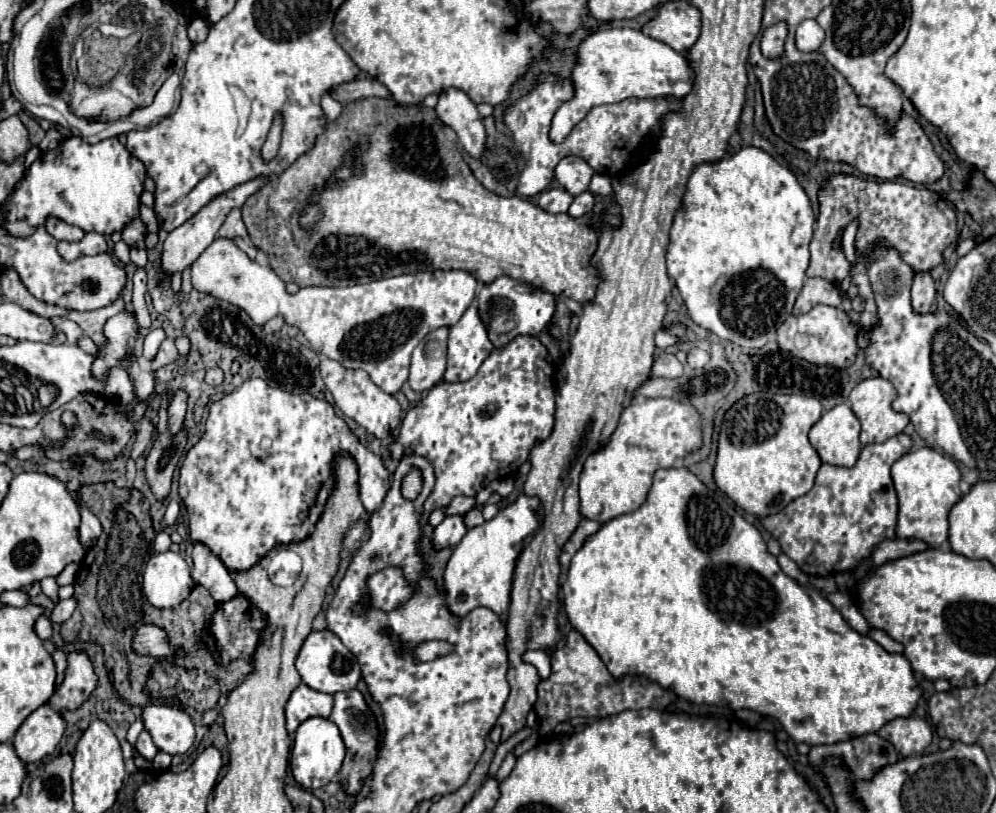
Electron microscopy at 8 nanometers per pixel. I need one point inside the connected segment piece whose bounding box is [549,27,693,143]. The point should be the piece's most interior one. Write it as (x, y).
(612, 64)

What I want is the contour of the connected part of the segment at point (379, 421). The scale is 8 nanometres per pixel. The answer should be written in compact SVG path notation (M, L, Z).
M323 357L319 363L321 377L327 385L327 389L333 393L335 405L353 421L357 421L361 427L365 427L367 432L378 439L384 439L391 433L393 427L397 427L402 420L402 409L399 401L395 397L379 389L367 371L363 369L347 369L339 365L339 361L333 361L329 357Z

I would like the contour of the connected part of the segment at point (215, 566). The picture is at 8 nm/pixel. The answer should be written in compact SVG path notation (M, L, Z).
M195 543L195 547L193 547L191 577L195 583L207 587L211 597L217 603L227 601L237 595L237 587L235 587L235 581L231 579L229 569L203 543Z

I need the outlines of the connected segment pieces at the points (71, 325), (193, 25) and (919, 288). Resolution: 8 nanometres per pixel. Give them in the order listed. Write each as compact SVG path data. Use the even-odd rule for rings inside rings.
M55 317L53 323L67 335L69 343L77 343L77 337L81 335L81 329L79 329L79 325L75 321L69 321L69 319L63 319L63 317Z
M193 19L189 23L189 39L193 43L201 43L207 39L207 33L209 33L209 21L207 19Z
M917 273L913 279L913 287L911 287L911 305L915 309L915 313L925 315L931 311L935 299L935 285L929 273Z

